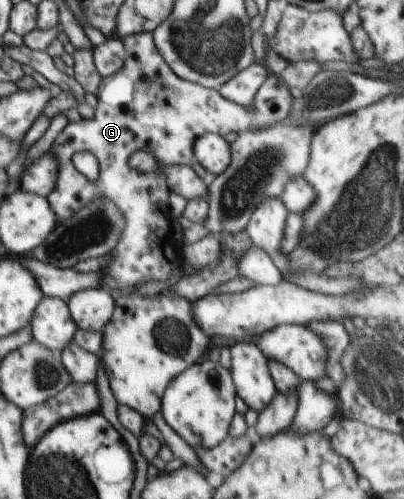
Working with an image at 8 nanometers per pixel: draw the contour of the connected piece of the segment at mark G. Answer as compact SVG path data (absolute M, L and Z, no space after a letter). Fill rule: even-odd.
M138 32L127 35L123 39L125 47L125 64L111 76L101 79L99 90L96 95L98 107L95 109L93 119L70 122L58 134L50 149L51 154L57 159L59 167L57 186L47 197L54 213L58 219L72 217L81 207L91 203L92 199L108 198L126 215L127 225L122 231L119 242L110 253L113 258L111 263L100 271L105 273L102 287L108 289L114 299L118 296L131 296L136 292L136 285L140 285L151 279L165 280L172 275L172 272L182 267L183 258L179 254L176 242L172 237L172 216L170 215L167 186L167 175L165 169L174 165L189 165L193 160L194 142L201 135L211 133L226 137L228 133L240 133L252 128L267 128L282 121L288 116L292 100L289 87L283 80L274 73L270 73L262 87L258 89L254 96L252 105L247 108L240 104L224 99L219 90L207 88L200 84L189 82L178 77L166 60L160 55L153 40L152 32ZM144 150L150 152L159 163L159 170L151 172L141 172L129 166L129 159L137 151ZM77 151L90 151L96 156L99 163L99 179L89 181L86 176L76 170L72 164L72 155Z

